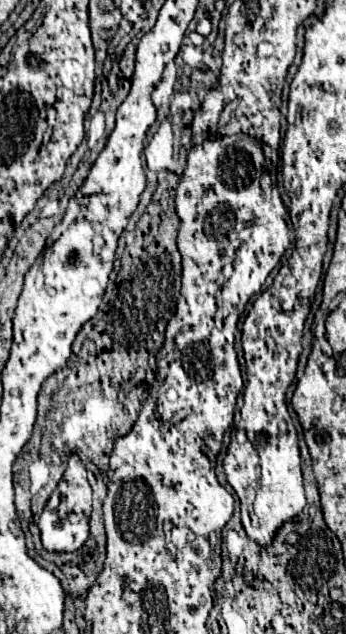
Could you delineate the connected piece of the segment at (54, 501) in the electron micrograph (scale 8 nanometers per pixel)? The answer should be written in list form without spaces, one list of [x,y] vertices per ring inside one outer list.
[[[74,453],[68,459],[68,467],[64,471],[64,477],[60,479],[58,487],[50,495],[46,507],[40,515],[40,521],[38,521],[44,549],[58,551],[58,553],[80,549],[84,545],[84,541],[88,539],[90,511],[92,511],[92,489],[90,489],[90,483],[86,479],[86,467],[82,465],[80,457]]]

